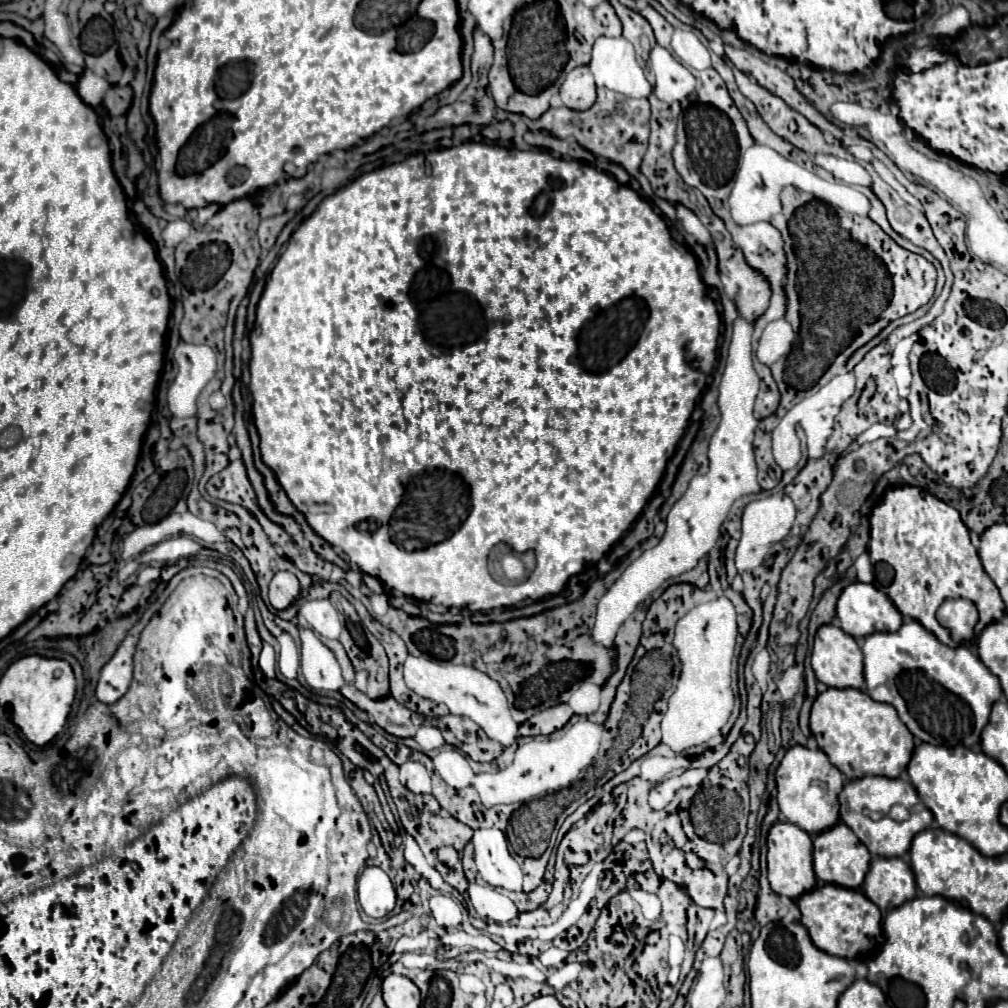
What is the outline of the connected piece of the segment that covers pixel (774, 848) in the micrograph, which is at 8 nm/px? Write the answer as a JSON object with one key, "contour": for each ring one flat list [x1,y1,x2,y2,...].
{"contour":[[778,822,770,828,768,834,768,880,776,894,788,896,790,900,798,900,802,894,810,892,816,886,814,874,814,858,812,858,812,838,802,828,790,822]]}

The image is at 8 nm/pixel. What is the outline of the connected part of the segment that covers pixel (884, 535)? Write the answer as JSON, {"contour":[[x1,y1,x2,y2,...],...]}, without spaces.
{"contour":[[916,486,890,488,884,494,884,500,872,510,870,528,872,530,870,530,870,546,868,546,870,552,868,554,870,554,872,566,874,566,874,578,876,578,874,586,878,590,882,590,892,600,892,604,900,610,902,616,918,620,942,644,952,644,950,630,942,628,936,620,936,610,946,598,972,600,980,612,980,622,978,622,980,632,988,624,998,622,1006,616,1006,608,1004,608,1004,602,1000,598,1000,592,998,592,996,584,990,580,990,576,986,576,982,562,978,558,978,552,970,542,968,528,962,524,960,514,952,506,948,506,946,502,938,500,930,492,924,492,922,488,916,488]]}

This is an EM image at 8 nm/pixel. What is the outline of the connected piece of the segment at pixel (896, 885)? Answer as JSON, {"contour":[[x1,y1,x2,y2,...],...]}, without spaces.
{"contour":[[874,858,862,890,884,914,912,900,918,892,914,872,904,858]]}

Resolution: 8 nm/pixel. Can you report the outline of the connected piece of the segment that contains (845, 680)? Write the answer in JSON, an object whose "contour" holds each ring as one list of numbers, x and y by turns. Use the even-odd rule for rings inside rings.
{"contour":[[826,624,818,630,816,640,814,640,814,650,812,650,812,668,818,678,818,682,826,684,828,688,862,688,864,686,864,662,862,662,862,650,850,634,844,630]]}

